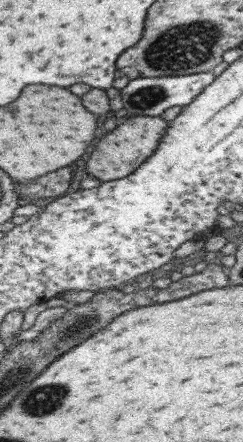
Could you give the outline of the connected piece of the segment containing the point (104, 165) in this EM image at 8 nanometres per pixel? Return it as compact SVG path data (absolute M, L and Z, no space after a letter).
M133 116L120 120L114 129L105 133L101 141L95 143L89 159L85 161L85 173L99 182L109 182L130 175L145 159L150 158L166 129L167 122L159 116Z

